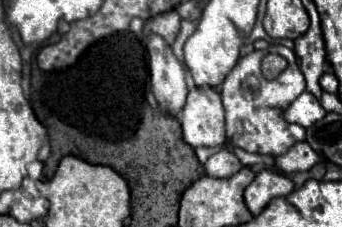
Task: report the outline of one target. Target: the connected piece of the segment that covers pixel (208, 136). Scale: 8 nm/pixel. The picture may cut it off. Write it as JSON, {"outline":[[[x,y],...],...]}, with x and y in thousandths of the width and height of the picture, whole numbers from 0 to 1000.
{"outline":[[[558,379],[523,537],[541,626],[564,652],[658,634],[658,520],[640,388]]]}

